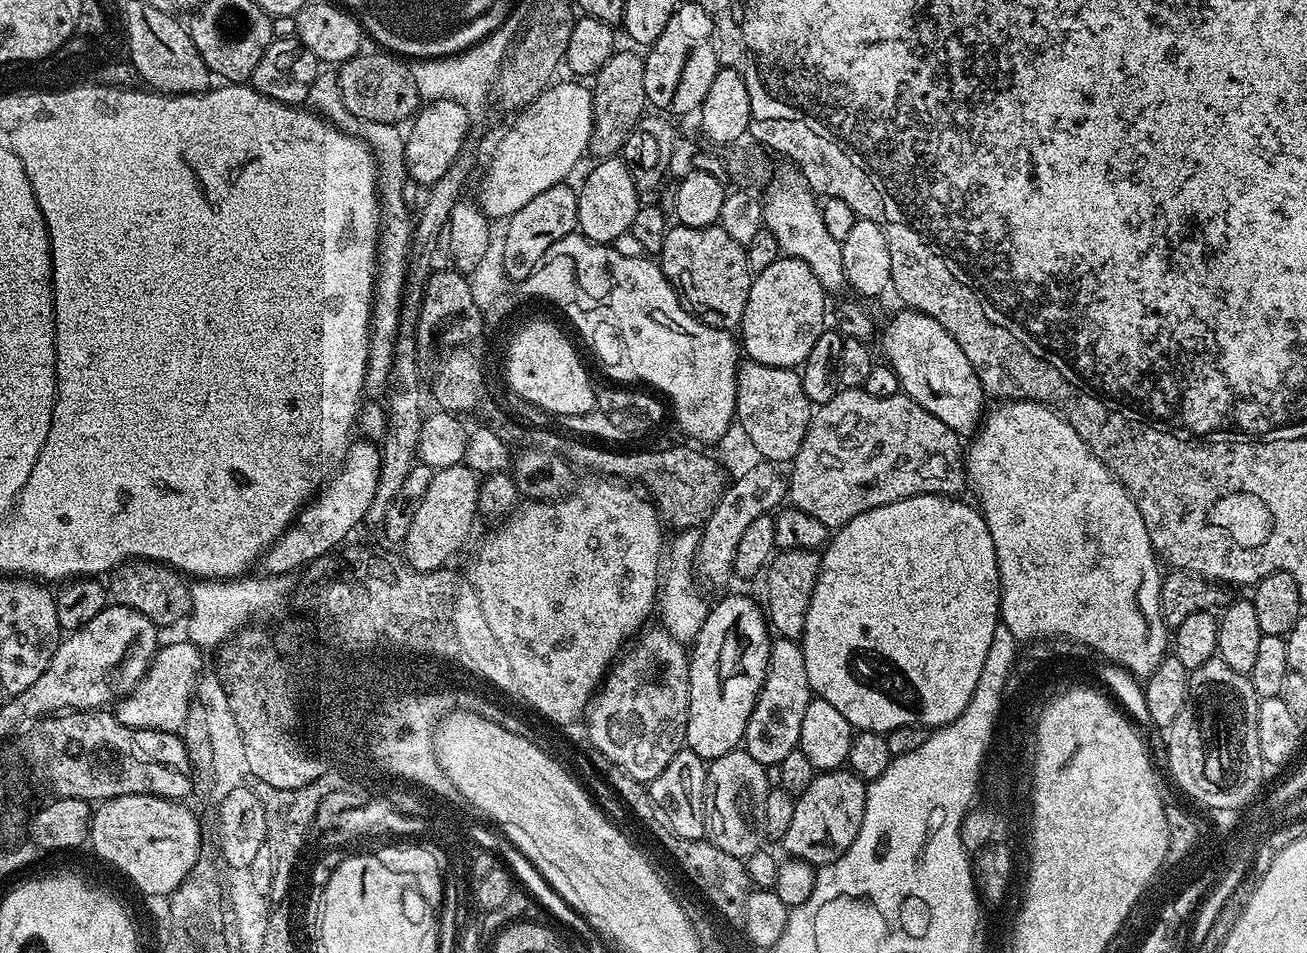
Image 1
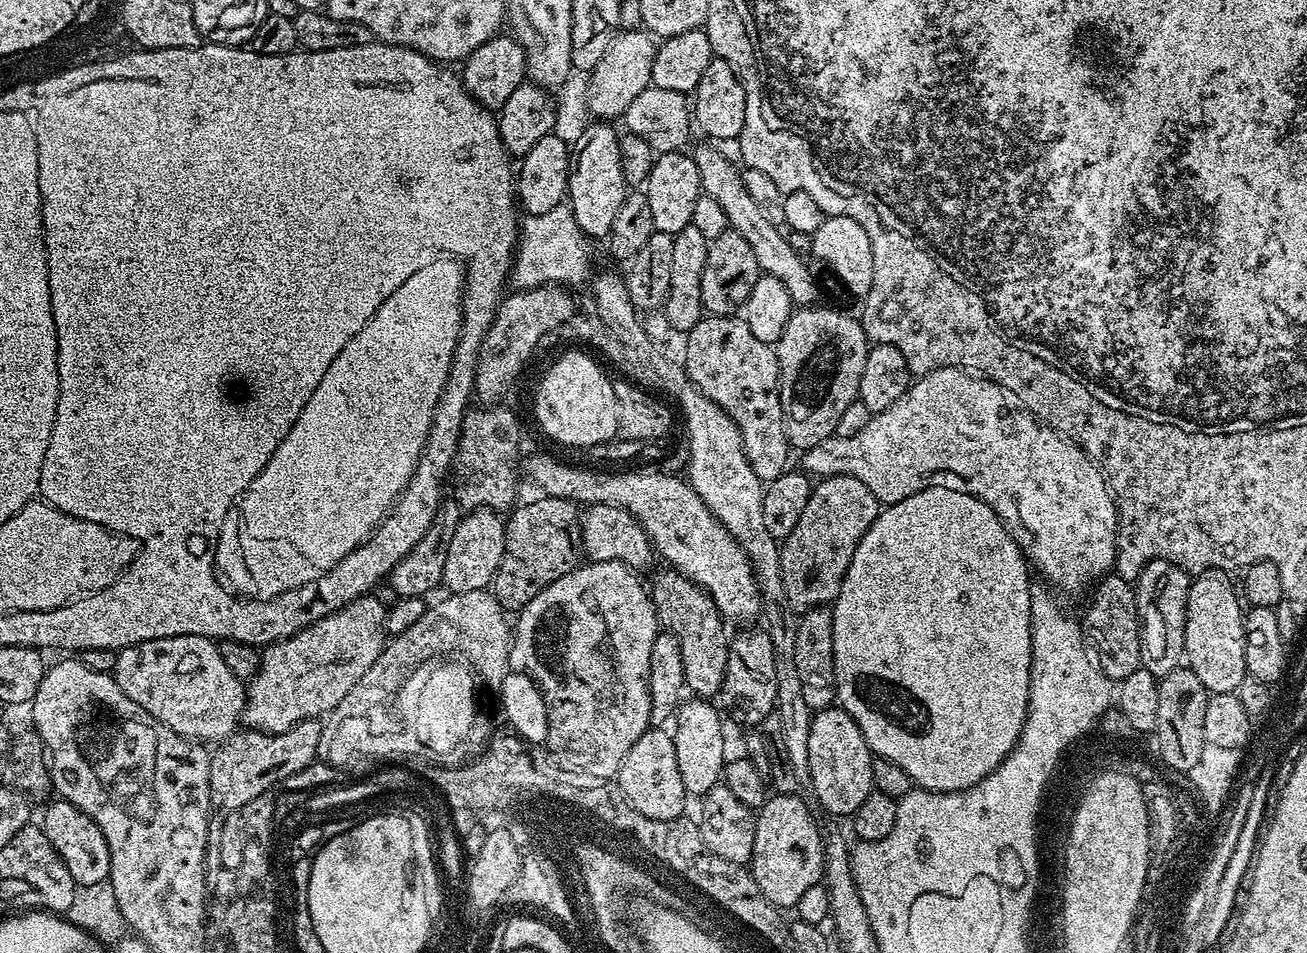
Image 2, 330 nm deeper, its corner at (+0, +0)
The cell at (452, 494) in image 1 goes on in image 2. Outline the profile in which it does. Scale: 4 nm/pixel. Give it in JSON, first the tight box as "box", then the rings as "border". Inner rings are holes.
{"box":[443,508,505,593],"border":[[[474,508],[461,515],[454,538],[450,538],[450,550],[446,550],[443,587],[449,593],[482,591],[491,585],[504,557],[505,523],[505,517],[491,508]]]}

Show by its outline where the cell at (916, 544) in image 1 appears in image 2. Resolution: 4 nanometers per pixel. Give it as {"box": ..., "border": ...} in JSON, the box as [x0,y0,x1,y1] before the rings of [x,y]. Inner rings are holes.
{"box":[831,487,1030,792],"border":[[[924,487],[921,492],[902,498],[902,502],[881,507],[870,530],[858,542],[854,558],[846,570],[840,592],[831,605],[834,618],[834,674],[839,707],[858,722],[862,738],[870,746],[873,757],[880,757],[901,767],[913,785],[928,792],[965,792],[986,778],[1014,750],[1020,740],[1022,726],[1028,717],[1030,698],[1030,565],[1024,553],[1006,530],[1006,526],[977,496],[956,488]]]}

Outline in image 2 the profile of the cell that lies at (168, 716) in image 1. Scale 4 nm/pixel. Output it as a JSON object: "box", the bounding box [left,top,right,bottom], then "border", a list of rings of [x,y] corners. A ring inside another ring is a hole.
{"box":[243,594,389,734],"border":[[[376,594],[359,596],[357,600],[348,601],[343,608],[329,611],[329,616],[316,620],[312,625],[301,627],[287,640],[279,640],[277,644],[269,644],[260,652],[260,670],[252,677],[246,688],[243,723],[251,731],[266,734],[282,734],[298,722],[320,720],[329,712],[340,706],[342,698],[354,690],[358,678],[378,662],[384,653],[386,643],[386,621],[389,609]]]}

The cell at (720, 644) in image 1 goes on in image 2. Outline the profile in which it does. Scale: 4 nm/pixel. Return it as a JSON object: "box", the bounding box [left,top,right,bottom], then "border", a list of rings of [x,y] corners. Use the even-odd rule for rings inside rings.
{"box":[672,699,724,798],"border":[[[688,699],[681,703],[674,717],[676,728],[674,727],[672,732],[672,741],[674,754],[678,754],[678,771],[682,773],[682,786],[686,786],[689,797],[702,798],[714,785],[721,783],[724,775],[724,724],[720,721],[721,709],[715,703],[707,699]]]}

